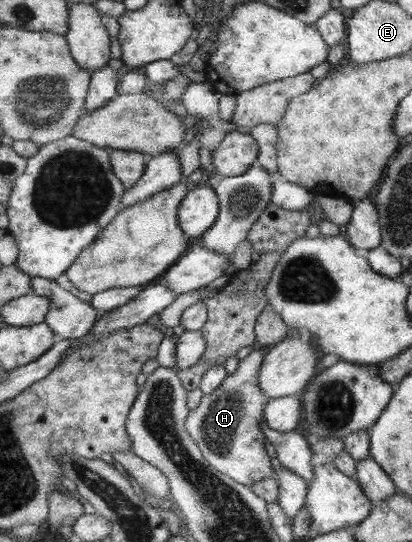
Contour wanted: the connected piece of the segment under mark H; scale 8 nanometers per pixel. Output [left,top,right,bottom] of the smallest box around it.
[184,346,277,486]

